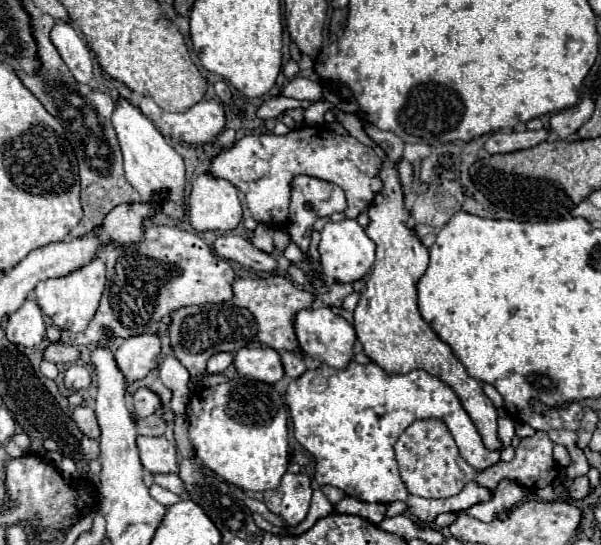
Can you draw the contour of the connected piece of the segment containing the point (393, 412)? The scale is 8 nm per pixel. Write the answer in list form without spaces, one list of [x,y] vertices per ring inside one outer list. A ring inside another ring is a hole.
[[[352,361],[342,371],[320,365],[290,381],[286,389],[286,405],[290,409],[296,441],[316,457],[314,479],[320,485],[334,485],[346,495],[368,503],[404,501],[408,503],[410,515],[422,523],[434,521],[440,513],[454,513],[492,499],[492,491],[474,481],[466,483],[466,487],[454,497],[422,499],[408,493],[398,477],[394,443],[416,419],[442,419],[448,425],[460,455],[474,469],[486,469],[500,461],[500,451],[488,451],[484,447],[458,395],[446,383],[422,369],[406,375],[386,375],[376,363],[360,365]]]

